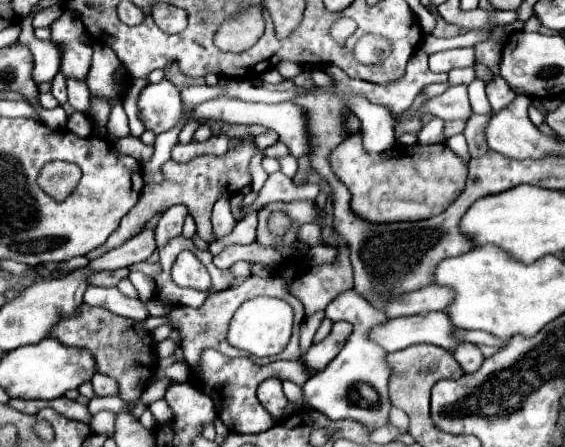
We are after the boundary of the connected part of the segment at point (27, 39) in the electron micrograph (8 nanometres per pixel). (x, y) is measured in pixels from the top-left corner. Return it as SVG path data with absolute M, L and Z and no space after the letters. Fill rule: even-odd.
M32 16L24 18L22 34L18 40L22 44L26 44L34 56L34 70L32 70L34 82L36 84L50 82L58 74L58 68L60 68L60 50L50 40L38 40L32 32L30 20L32 20Z

